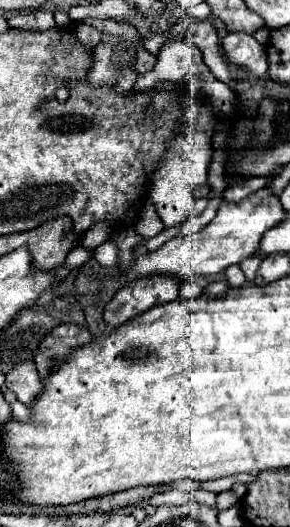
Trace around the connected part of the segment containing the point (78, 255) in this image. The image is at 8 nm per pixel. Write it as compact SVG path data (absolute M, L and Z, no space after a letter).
M82 246L76 247L67 256L65 265L72 269L76 269L84 264L86 261L91 259L93 253L93 250L86 249Z

